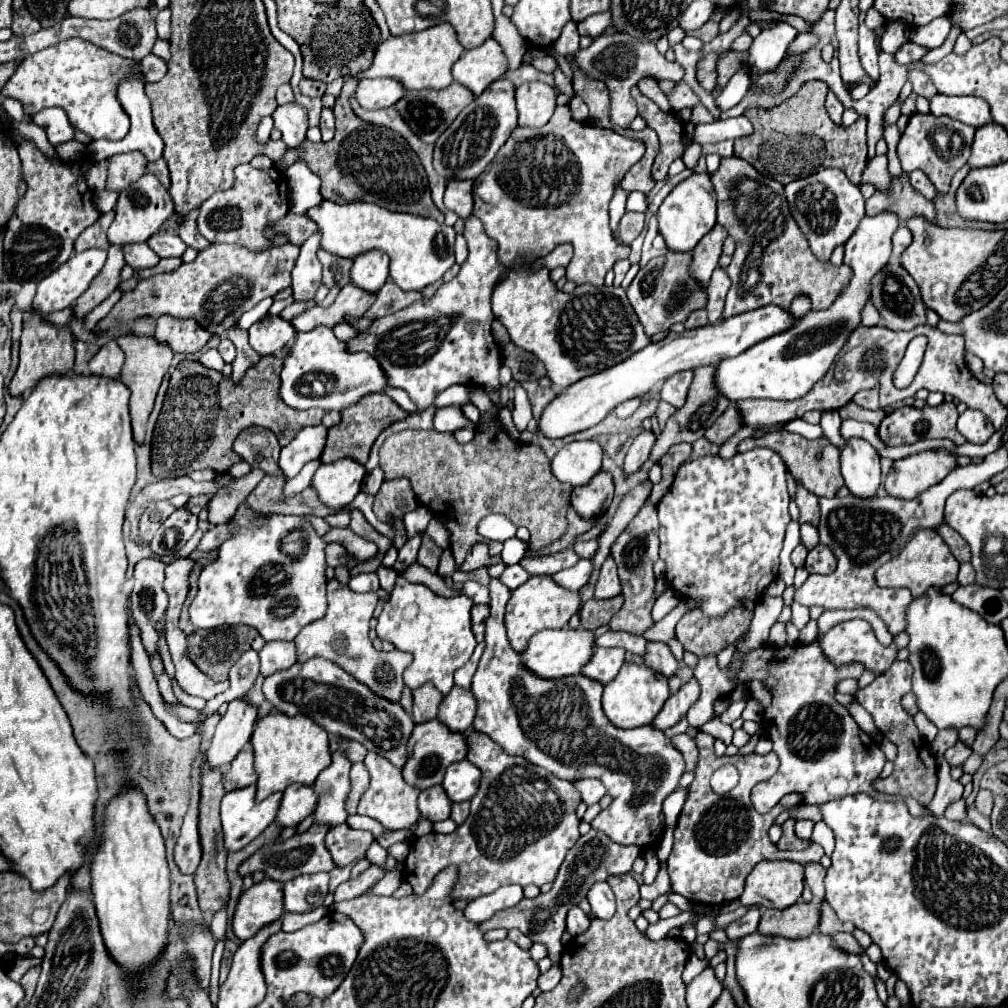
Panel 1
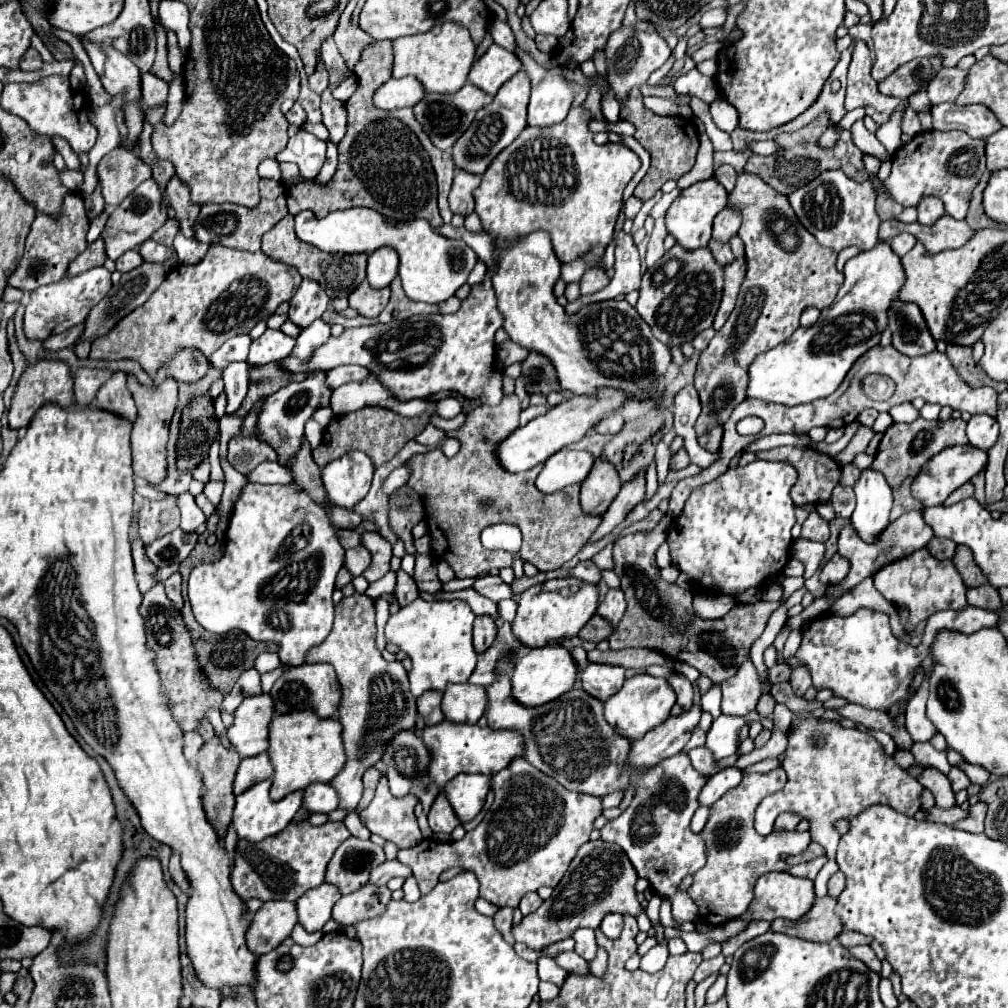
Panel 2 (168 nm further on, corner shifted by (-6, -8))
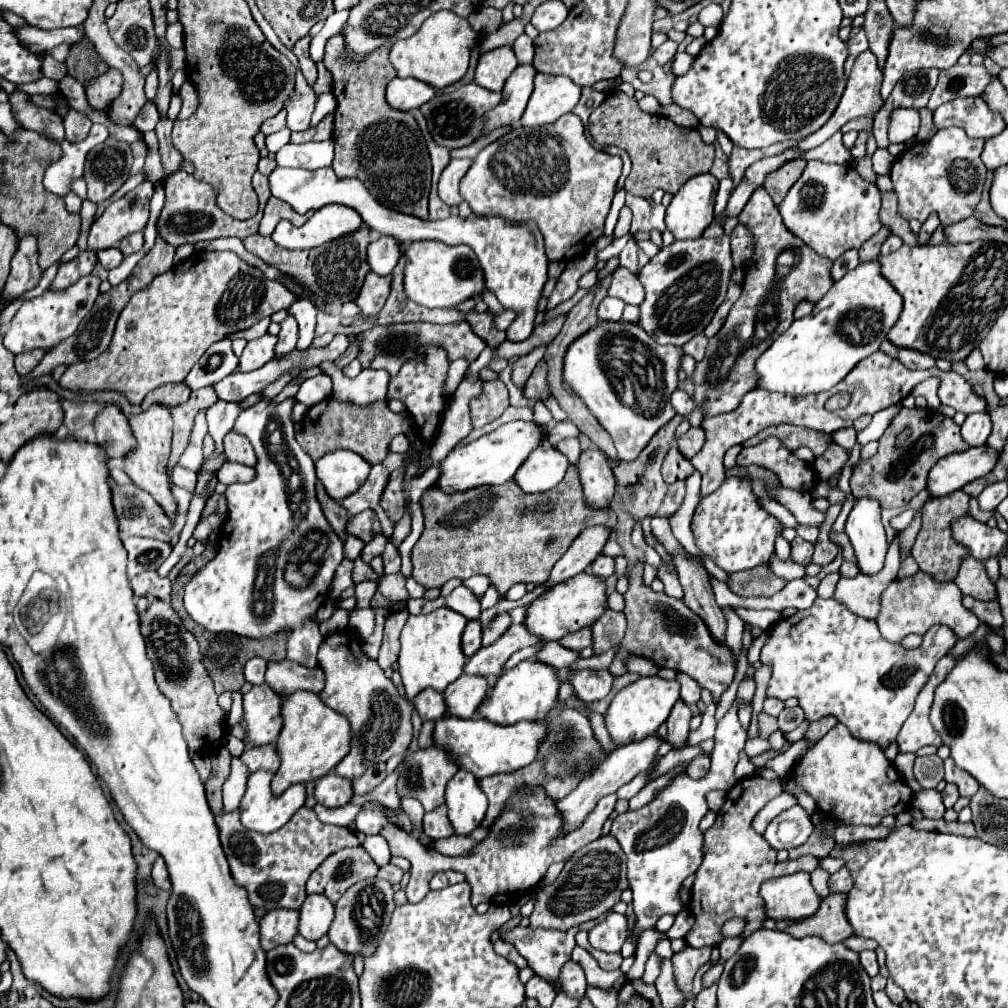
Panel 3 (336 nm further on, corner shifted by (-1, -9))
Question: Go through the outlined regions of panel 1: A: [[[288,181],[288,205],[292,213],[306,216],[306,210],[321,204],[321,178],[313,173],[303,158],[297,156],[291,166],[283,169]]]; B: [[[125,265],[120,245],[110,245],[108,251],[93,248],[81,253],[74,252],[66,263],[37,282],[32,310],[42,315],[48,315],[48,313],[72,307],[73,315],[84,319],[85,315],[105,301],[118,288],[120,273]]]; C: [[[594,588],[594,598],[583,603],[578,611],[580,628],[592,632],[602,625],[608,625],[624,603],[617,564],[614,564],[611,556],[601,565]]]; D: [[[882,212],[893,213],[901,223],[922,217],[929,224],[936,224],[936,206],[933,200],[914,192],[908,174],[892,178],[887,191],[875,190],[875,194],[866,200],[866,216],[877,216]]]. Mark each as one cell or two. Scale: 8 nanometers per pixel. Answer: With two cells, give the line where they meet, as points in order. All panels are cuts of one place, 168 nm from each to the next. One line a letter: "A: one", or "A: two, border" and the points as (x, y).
A: one
B: two, border (107, 251), (102, 269), (72, 306)
C: two, border (621, 594), (619, 593), (614, 597), (604, 599), (594, 598)
D: one

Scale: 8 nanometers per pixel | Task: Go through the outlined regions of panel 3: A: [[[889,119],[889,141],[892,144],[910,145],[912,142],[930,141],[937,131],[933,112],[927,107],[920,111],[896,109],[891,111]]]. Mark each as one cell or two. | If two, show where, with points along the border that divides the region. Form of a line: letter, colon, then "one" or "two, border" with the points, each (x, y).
A: two, border (919, 111), (920, 124), (914, 138), (915, 141)

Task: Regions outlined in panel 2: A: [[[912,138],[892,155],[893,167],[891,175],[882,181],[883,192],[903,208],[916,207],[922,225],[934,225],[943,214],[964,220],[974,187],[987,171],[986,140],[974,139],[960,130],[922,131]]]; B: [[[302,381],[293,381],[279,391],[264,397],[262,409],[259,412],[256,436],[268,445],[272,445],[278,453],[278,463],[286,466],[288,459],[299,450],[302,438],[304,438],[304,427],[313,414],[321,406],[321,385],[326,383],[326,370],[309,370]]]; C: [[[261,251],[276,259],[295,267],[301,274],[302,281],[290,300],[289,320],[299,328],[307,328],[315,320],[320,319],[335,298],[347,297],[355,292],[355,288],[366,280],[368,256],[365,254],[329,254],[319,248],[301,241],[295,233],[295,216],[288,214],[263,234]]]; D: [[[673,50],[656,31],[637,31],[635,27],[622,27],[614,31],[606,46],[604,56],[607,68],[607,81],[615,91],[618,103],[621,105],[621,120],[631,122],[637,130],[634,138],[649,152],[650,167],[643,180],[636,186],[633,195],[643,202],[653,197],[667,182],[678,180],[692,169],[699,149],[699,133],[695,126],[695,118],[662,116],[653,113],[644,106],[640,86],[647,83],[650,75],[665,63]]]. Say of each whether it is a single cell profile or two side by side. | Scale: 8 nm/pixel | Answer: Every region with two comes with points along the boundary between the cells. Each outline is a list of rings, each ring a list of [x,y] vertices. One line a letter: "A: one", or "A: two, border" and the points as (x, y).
A: two, border (916, 207), (916, 204), (925, 195), (931, 195), (936, 196), (943, 203), (946, 213)
B: one
C: two, border (302, 278), (309, 277), (317, 281), (331, 300)
D: two, border (639, 86), (636, 85), (627, 94), (621, 106)

